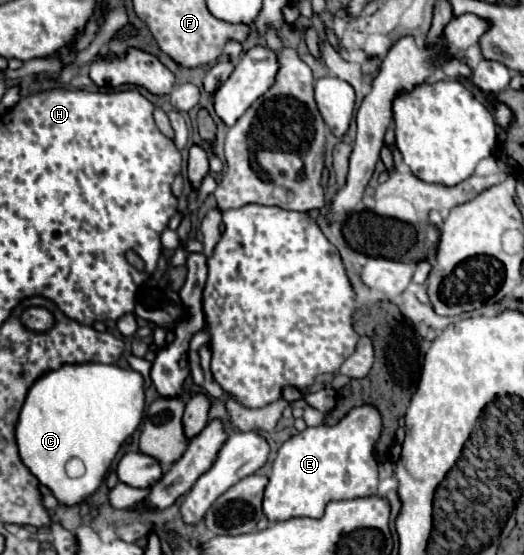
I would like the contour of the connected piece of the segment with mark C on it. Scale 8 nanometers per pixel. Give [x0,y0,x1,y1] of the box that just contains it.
[17,363,145,505]

